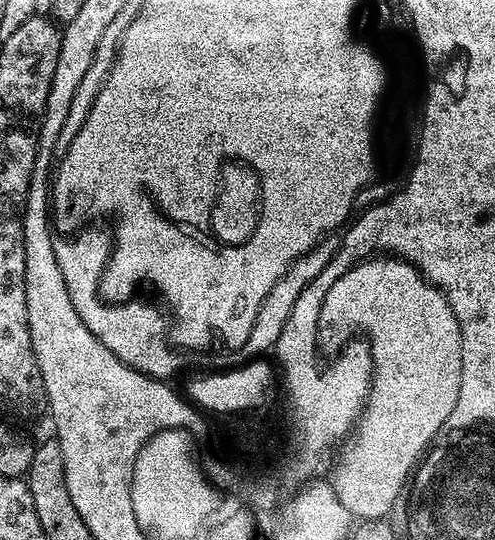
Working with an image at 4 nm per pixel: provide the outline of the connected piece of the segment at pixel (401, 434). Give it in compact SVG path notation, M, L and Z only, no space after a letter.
M371 256L357 262L350 272L346 272L346 278L330 290L325 310L322 318L326 318L326 322L354 322L354 326L366 326L370 334L374 334L372 328L376 328L376 322L368 324L360 320L378 320L378 336L374 336L374 343L369 346L374 357L370 399L357 423L354 447L339 464L332 477L332 485L338 501L347 512L354 512L356 518L379 514L385 519L397 504L398 497L401 494L403 497L408 479L434 437L443 433L448 416L452 416L452 408L456 408L462 371L460 324L441 290L433 286L412 263L397 256Z

